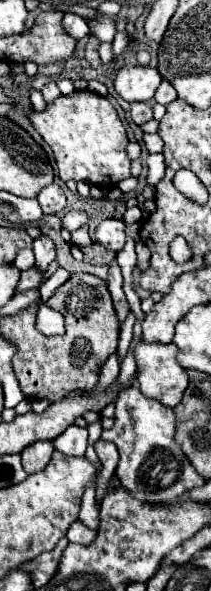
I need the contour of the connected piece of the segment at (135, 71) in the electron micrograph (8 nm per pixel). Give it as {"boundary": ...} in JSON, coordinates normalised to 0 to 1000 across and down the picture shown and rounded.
{"boundary":[[[597,110],[550,124],[540,151],[607,174],[635,174],[635,171],[682,174],[730,164],[758,137],[768,137],[768,130],[730,113]]]}

